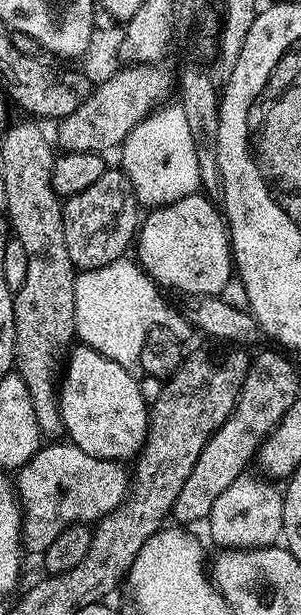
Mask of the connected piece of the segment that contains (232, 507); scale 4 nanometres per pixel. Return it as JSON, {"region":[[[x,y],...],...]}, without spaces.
{"region":[[[243,474],[214,501],[206,519],[208,532],[217,549],[271,548],[284,534],[284,493],[263,475]]]}

